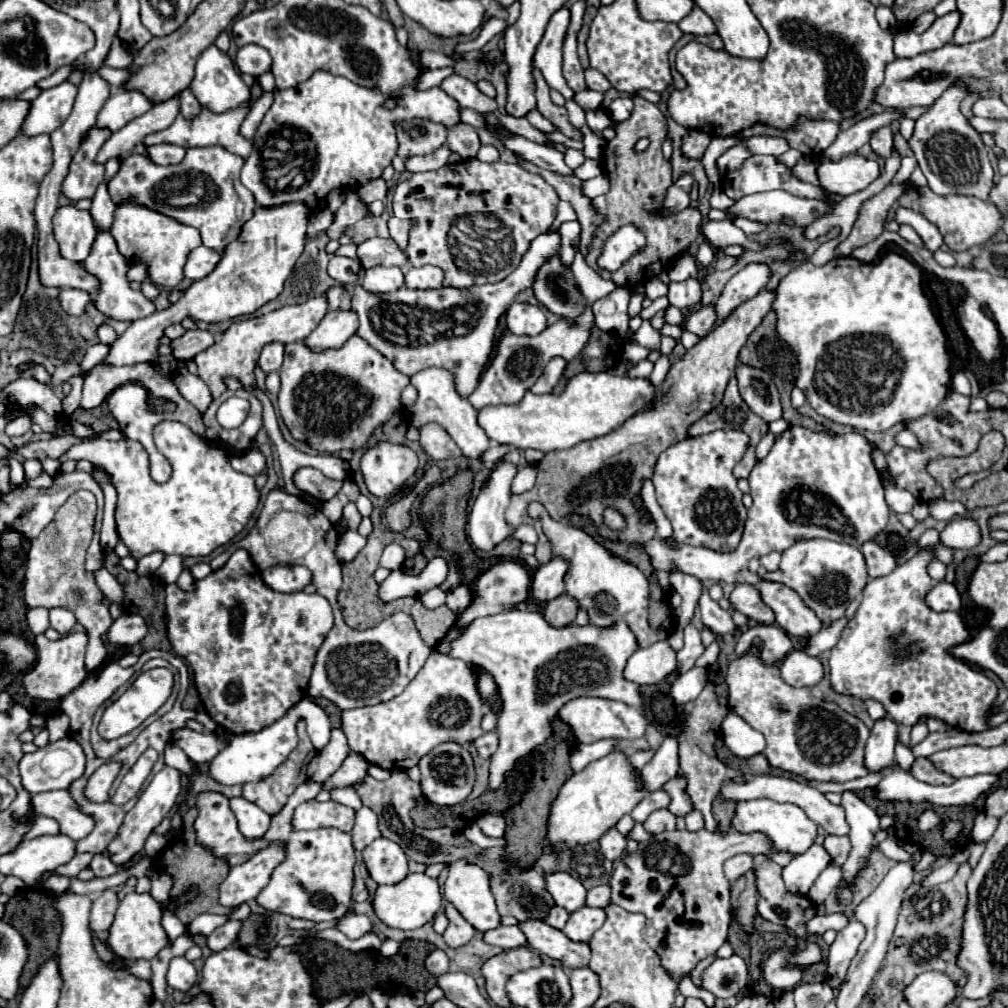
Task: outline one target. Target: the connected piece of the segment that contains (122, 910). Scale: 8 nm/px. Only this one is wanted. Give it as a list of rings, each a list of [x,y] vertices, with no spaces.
[[[137,892],[127,894],[119,902],[115,920],[109,926],[107,946],[115,956],[125,960],[139,960],[139,958],[151,960],[153,956],[157,956],[157,952],[167,946],[167,934],[161,926],[161,904],[153,900],[151,894],[137,894]]]

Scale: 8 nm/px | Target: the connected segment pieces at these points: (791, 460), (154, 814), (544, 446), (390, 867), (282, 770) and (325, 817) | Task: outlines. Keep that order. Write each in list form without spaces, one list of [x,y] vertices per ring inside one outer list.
[[[791,426],[777,436],[771,452],[757,462],[749,476],[753,506],[745,522],[745,532],[737,550],[723,554],[709,548],[695,548],[689,544],[669,544],[665,538],[653,536],[641,544],[649,554],[653,568],[659,572],[683,572],[705,580],[725,582],[749,582],[761,592],[761,598],[777,614],[777,624],[787,634],[799,638],[811,638],[821,630],[821,620],[803,600],[784,584],[763,582],[758,574],[747,572],[751,558],[761,558],[769,552],[783,552],[799,540],[827,538],[833,542],[845,542],[861,546],[875,538],[889,520],[889,506],[885,502],[885,490],[881,476],[871,460],[871,446],[859,432],[843,436],[827,436],[825,432],[813,432],[803,426]]]
[[[163,766],[161,772],[157,772],[151,780],[151,784],[143,790],[143,794],[139,796],[137,804],[127,812],[117,836],[113,838],[113,842],[107,846],[107,850],[113,854],[111,860],[117,864],[125,864],[127,860],[133,858],[133,854],[143,850],[143,842],[147,840],[147,836],[151,834],[151,830],[167,816],[167,812],[173,808],[177,796],[181,792],[181,772],[171,768],[171,766]]]
[[[579,372],[567,382],[561,394],[537,396],[533,392],[527,392],[517,404],[481,408],[477,414],[477,424],[493,442],[507,444],[517,450],[565,450],[583,440],[593,440],[609,434],[633,414],[649,408],[655,394],[657,388],[653,388],[645,378],[611,376],[607,372]]]
[[[383,836],[363,850],[363,862],[377,884],[397,884],[409,876],[407,854],[397,842]]]
[[[305,722],[297,724],[297,734],[297,748],[285,758],[285,764],[277,766],[277,772],[273,772],[273,776],[267,776],[259,782],[243,784],[243,798],[255,802],[261,810],[265,810],[271,816],[277,814],[285,806],[289,794],[293,794],[293,790],[307,780],[305,768],[317,754],[307,736]]]
[[[307,800],[297,806],[293,816],[295,830],[315,830],[323,826],[335,826],[343,828],[343,832],[351,832],[353,822],[355,822],[355,810],[341,806],[333,800],[327,802]]]

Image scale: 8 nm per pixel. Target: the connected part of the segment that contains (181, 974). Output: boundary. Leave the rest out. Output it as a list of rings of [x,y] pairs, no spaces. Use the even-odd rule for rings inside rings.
[[[175,956],[169,962],[167,972],[167,984],[179,992],[187,992],[191,986],[197,984],[197,972],[193,964],[185,956]]]

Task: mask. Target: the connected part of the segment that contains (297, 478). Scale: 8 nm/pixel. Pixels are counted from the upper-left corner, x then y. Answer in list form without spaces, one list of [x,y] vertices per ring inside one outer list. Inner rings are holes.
[[[299,468],[293,474],[293,482],[301,492],[305,492],[305,494],[321,500],[321,502],[325,502],[331,496],[335,496],[343,486],[343,482],[329,480],[315,468]]]

